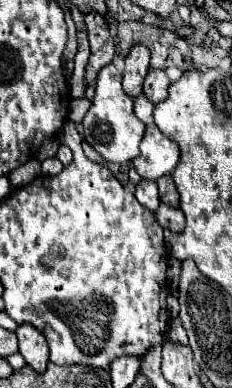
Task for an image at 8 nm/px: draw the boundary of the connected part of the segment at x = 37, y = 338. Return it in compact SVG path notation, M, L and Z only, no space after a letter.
M22 323L16 327L16 337L20 355L26 359L26 363L36 371L44 371L48 365L48 345L44 335L34 325Z

